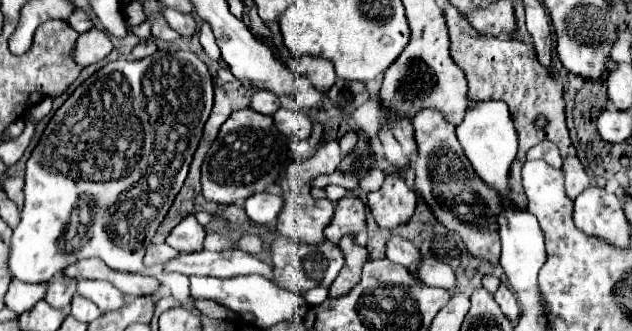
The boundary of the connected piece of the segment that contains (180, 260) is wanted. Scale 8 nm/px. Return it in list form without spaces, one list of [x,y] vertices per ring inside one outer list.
[[[225,250],[225,252],[191,252],[179,254],[165,264],[167,272],[179,272],[185,276],[215,276],[215,278],[231,278],[231,276],[247,276],[261,274],[269,280],[277,278],[277,272],[271,264],[261,262],[257,256],[251,256],[243,250]]]

